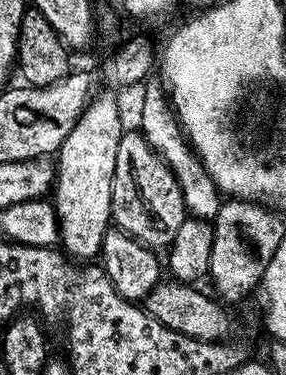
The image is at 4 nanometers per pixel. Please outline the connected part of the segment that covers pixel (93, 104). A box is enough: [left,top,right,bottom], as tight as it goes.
[52,90,124,262]

